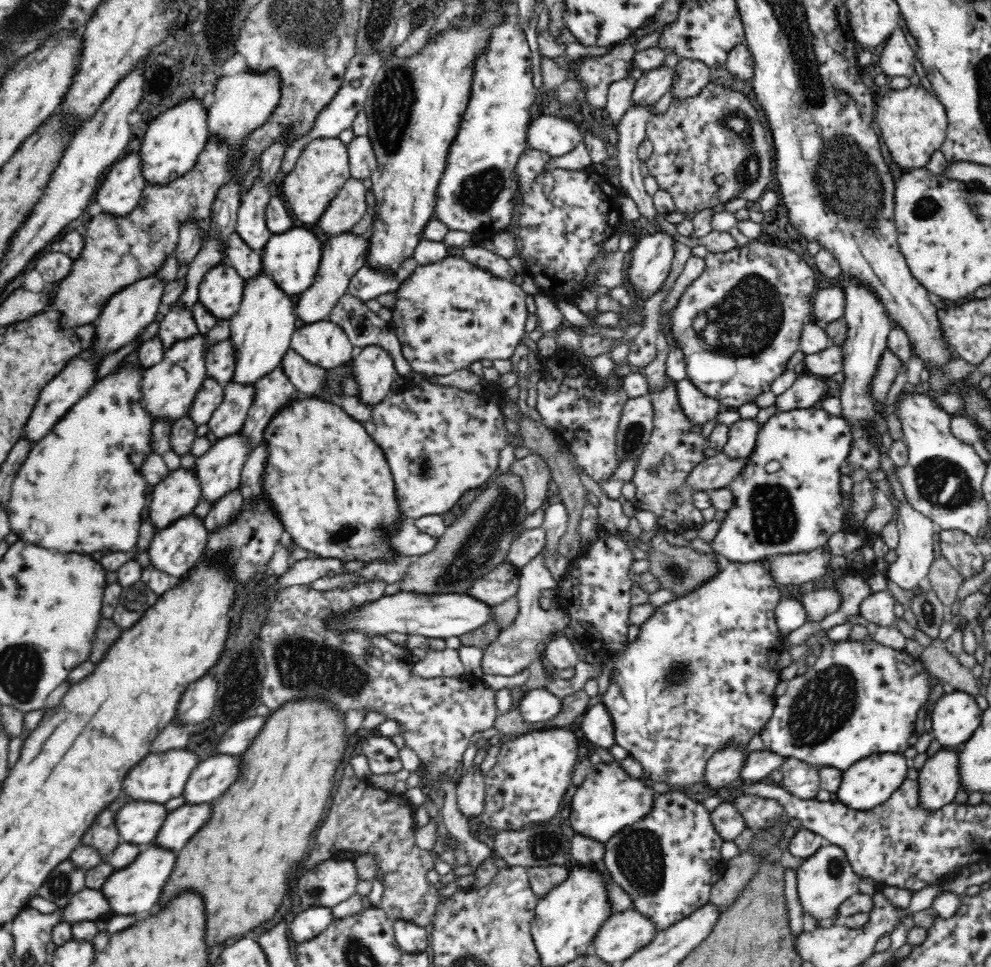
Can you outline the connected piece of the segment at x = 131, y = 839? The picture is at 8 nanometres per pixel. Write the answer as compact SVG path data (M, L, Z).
M128 802L114 814L114 825L121 842L149 845L166 820L168 811L163 804L154 802Z

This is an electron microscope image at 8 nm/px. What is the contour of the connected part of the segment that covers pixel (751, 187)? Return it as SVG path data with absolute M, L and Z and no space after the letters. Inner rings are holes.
M710 81L695 97L676 99L667 112L650 117L647 139L653 146L653 153L646 162L649 176L656 179L658 189L672 195L681 214L712 209L734 199L754 203L768 192L768 184L772 182L774 154L770 152L774 152L774 148L772 142L764 142L766 134L756 108L746 95Z

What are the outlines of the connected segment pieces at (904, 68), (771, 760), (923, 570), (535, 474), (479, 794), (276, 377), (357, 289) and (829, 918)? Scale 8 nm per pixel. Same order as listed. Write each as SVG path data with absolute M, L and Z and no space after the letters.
M896 29L879 50L879 65L882 74L890 76L904 76L910 79L916 74L914 69L914 51L906 41L906 35L901 29Z
M768 749L761 751L752 751L744 758L740 778L743 782L756 783L763 778L768 777L771 773L780 769L784 759Z
M892 476L887 477L892 482L894 489L893 499L897 507L896 518L894 519L899 530L899 543L895 548L897 559L890 563L888 570L886 570L886 577L892 580L894 584L898 584L904 590L912 590L922 584L924 579L927 579L929 568L932 566L934 560L934 531L935 524L928 519L924 514L916 512L914 507L908 505L906 497L902 493L902 485L898 483Z
M530 454L522 460L516 460L509 470L523 480L525 496L523 508L528 515L533 515L547 498L551 477L547 462L541 455Z
M470 767L457 784L457 807L468 819L479 818L485 807L485 777L480 769Z
M281 366L257 382L252 406L240 430L251 452L262 443L264 428L268 426L272 416L282 406L302 396L303 394L288 380Z
M366 264L350 279L347 293L367 301L381 294L395 293L400 284L396 272Z
M825 844L796 870L797 893L803 914L809 914L817 928L832 926L839 918L840 905L859 892L860 877L838 845Z

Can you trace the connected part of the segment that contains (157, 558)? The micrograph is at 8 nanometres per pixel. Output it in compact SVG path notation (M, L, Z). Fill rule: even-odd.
M190 513L154 535L148 550L146 550L150 565L155 570L165 572L174 581L177 581L186 576L189 570L202 558L208 539L209 534L204 527L203 520Z

